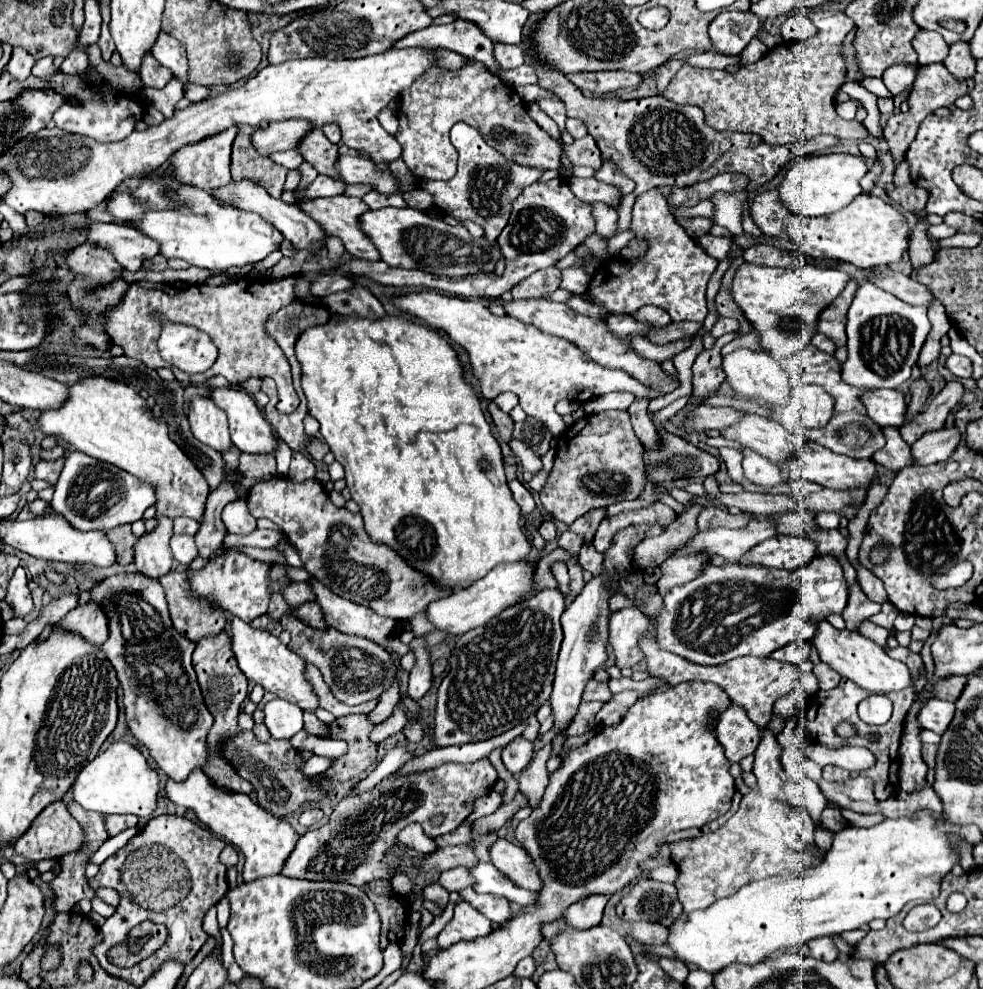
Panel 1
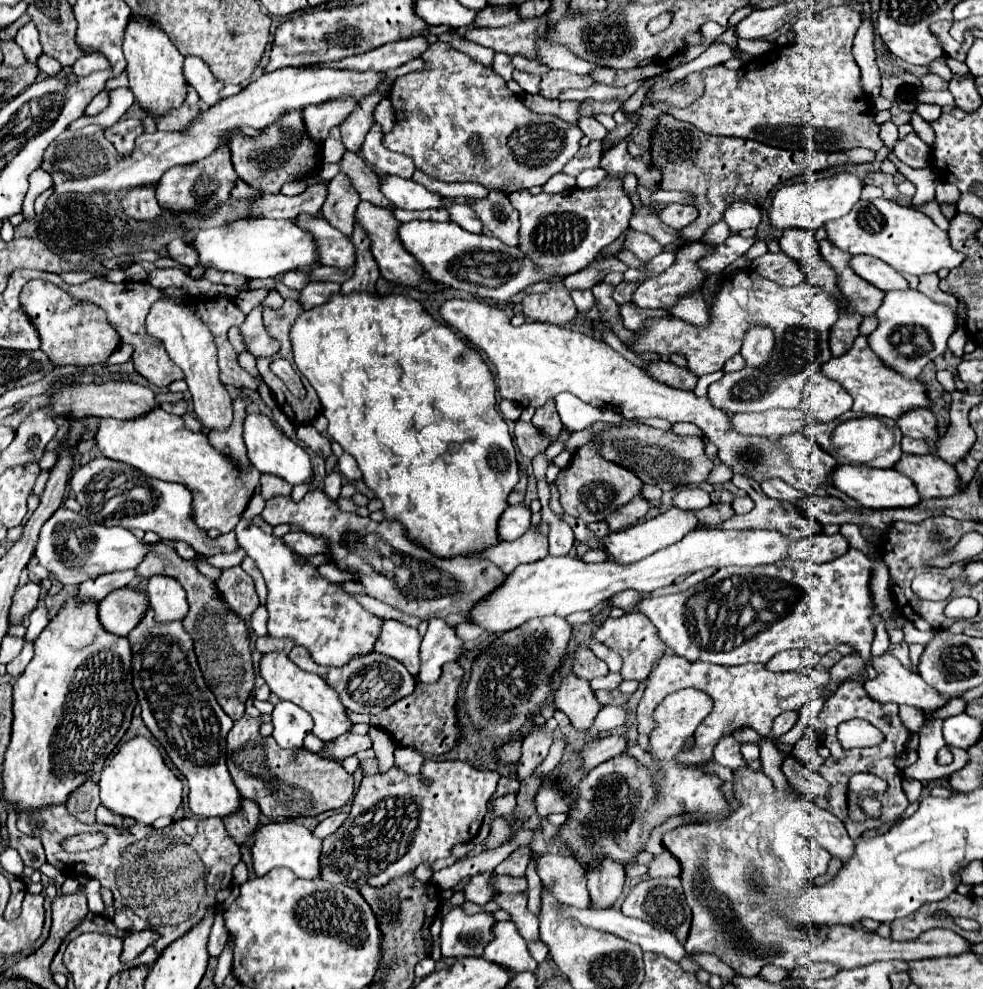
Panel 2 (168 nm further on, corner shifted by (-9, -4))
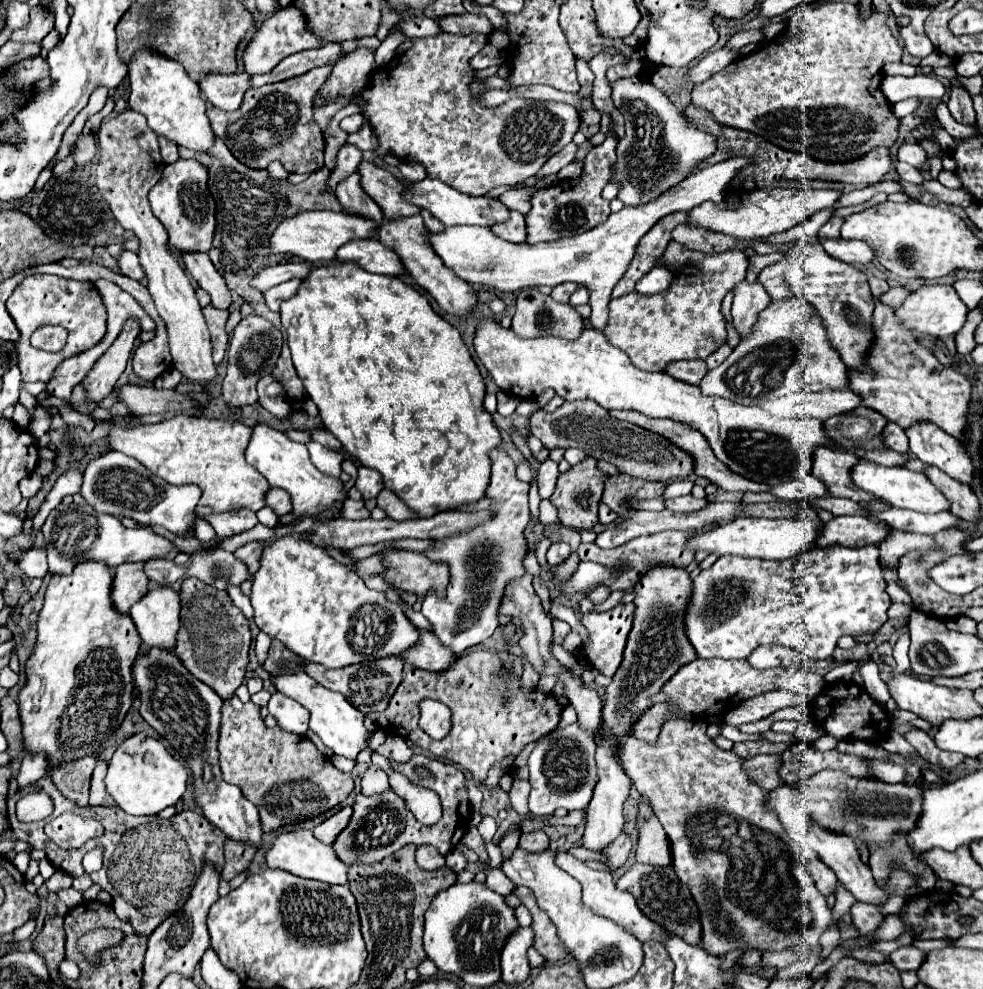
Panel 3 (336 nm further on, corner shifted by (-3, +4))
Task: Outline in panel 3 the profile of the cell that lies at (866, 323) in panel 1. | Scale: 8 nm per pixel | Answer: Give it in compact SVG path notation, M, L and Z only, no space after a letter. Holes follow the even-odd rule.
M921 286L913 292L907 294L905 302L895 310L895 316L899 318L899 324L915 334L927 334L927 336L935 336L935 338L947 338L953 336L963 324L965 324L965 316L967 316L967 308L961 302L961 298L957 296L957 292L953 292L951 286Z

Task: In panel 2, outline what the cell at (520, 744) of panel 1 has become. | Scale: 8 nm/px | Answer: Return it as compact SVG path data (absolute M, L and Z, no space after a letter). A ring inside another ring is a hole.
M501 778L499 784L497 784L495 794L491 796L491 800L499 798L499 796L505 796L505 794L509 794L509 792L517 792L517 790L519 790L519 782L517 782L515 778Z

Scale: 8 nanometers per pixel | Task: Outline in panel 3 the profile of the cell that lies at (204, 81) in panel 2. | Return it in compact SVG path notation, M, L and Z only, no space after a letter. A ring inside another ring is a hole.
M207 74L199 80L199 88L213 106L235 110L241 106L243 94L249 88L249 74Z

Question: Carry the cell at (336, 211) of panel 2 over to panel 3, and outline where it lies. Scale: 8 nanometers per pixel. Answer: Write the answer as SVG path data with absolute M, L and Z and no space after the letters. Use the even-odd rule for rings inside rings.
M345 144L345 146L339 150L339 154L337 154L335 170L331 172L331 176L329 176L329 180L327 180L329 192L335 194L337 184L339 184L341 180L345 180L345 176L351 176L351 174L357 170L359 162L361 162L361 150L357 150L355 146Z

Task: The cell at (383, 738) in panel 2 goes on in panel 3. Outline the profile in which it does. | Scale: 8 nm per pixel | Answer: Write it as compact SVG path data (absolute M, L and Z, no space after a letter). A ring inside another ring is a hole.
M371 764L361 778L361 790L365 794L377 794L377 792L385 792L387 788L389 788L389 780L385 772L381 772L381 768Z

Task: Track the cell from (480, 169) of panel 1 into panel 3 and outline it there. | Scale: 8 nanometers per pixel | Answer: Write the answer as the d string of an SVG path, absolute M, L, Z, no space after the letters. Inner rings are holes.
M509 210L509 220L505 224L495 224L491 232L507 242L525 242L525 218L517 210Z

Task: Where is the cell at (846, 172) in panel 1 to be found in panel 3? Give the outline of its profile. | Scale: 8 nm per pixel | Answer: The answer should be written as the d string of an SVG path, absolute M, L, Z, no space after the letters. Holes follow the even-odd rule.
M771 188L771 190L755 190L749 192L747 196L743 196L743 202L737 210L727 208L723 202L721 204L713 204L713 202L705 202L697 208L693 208L693 212L689 212L689 224L693 226L703 226L707 230L713 232L721 232L721 234L729 234L735 238L767 238L771 234L777 232L785 232L789 228L793 228L795 224L803 222L805 218L833 208L837 204L837 200L841 198L841 190L835 188L825 188L825 190L799 190L799 188Z

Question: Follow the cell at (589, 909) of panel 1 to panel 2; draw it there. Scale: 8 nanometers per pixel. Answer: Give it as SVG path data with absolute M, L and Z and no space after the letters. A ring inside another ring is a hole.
M603 858L597 864L587 866L587 888L597 908L609 908L621 894L625 882L625 870L611 858Z

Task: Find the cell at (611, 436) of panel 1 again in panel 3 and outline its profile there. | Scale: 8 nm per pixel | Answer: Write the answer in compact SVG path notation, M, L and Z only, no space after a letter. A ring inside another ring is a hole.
M587 456L585 460L581 460L579 464L571 466L565 474L559 474L557 478L557 488L551 494L551 504L559 510L559 520L567 526L567 528L591 528L597 524L597 508L599 502L603 498L603 490L605 490L605 482L609 480L609 476L605 472L601 472L597 468L597 460Z

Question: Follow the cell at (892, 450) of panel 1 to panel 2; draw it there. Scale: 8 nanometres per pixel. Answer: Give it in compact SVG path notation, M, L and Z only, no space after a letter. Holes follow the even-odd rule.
M905 456L895 466L919 488L923 498L949 498L963 492L963 482L957 470L941 458L933 456Z

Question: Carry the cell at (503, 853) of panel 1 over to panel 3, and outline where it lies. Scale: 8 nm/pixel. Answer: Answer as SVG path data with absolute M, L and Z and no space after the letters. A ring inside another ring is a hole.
M555 850L555 864L561 870L565 870L567 874L571 874L581 884L581 888L583 888L583 904L587 908L591 908L597 916L609 918L615 924L619 924L621 928L627 928L627 932L635 934L641 942L645 942L645 940L663 940L665 938L665 930L641 914L641 910L637 908L637 902L633 900L633 896L629 892L617 890L615 882L611 878L611 872L593 870L583 860L579 860L573 854L569 854L567 850Z

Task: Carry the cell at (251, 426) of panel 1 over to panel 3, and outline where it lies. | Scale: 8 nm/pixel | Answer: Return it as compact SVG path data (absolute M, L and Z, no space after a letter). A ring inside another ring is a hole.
M255 424L245 456L247 456L247 462L253 468L257 468L267 478L267 482L271 486L279 486L279 488L283 488L283 490L287 490L291 494L291 504L293 504L293 512L295 514L301 514L301 516L327 514L327 518L321 518L321 520L335 518L335 514L331 514L329 510L331 510L335 500L343 500L345 498L343 482L321 474L313 466L305 444L293 442L283 432L271 428L267 424Z

